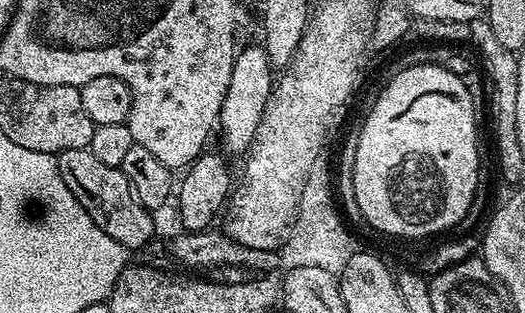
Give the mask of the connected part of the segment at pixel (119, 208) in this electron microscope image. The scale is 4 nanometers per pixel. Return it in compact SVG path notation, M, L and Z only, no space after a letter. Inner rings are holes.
M67 149L59 152L56 157L59 173L63 181L67 181L67 189L75 193L75 201L87 209L91 221L95 221L95 225L99 225L107 237L119 241L119 245L130 252L137 251L152 241L154 212L141 204L131 181L127 181L121 168L103 165L103 161L98 161L88 149Z

